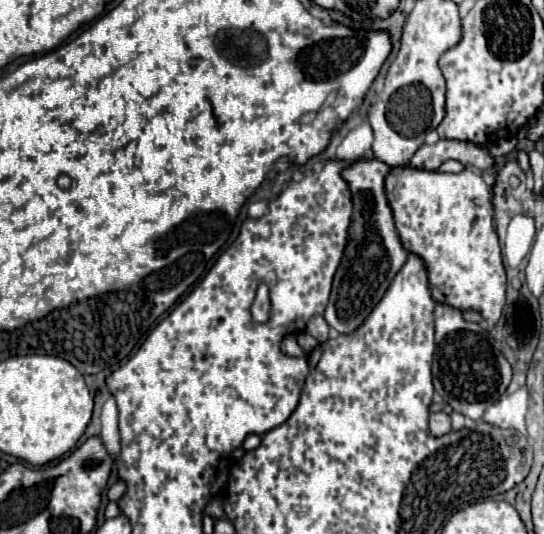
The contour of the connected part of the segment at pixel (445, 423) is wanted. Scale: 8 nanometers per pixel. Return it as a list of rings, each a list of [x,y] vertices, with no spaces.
[[[443,411],[439,413],[431,413],[429,415],[429,431],[433,437],[441,437],[447,435],[451,431],[451,417]]]

